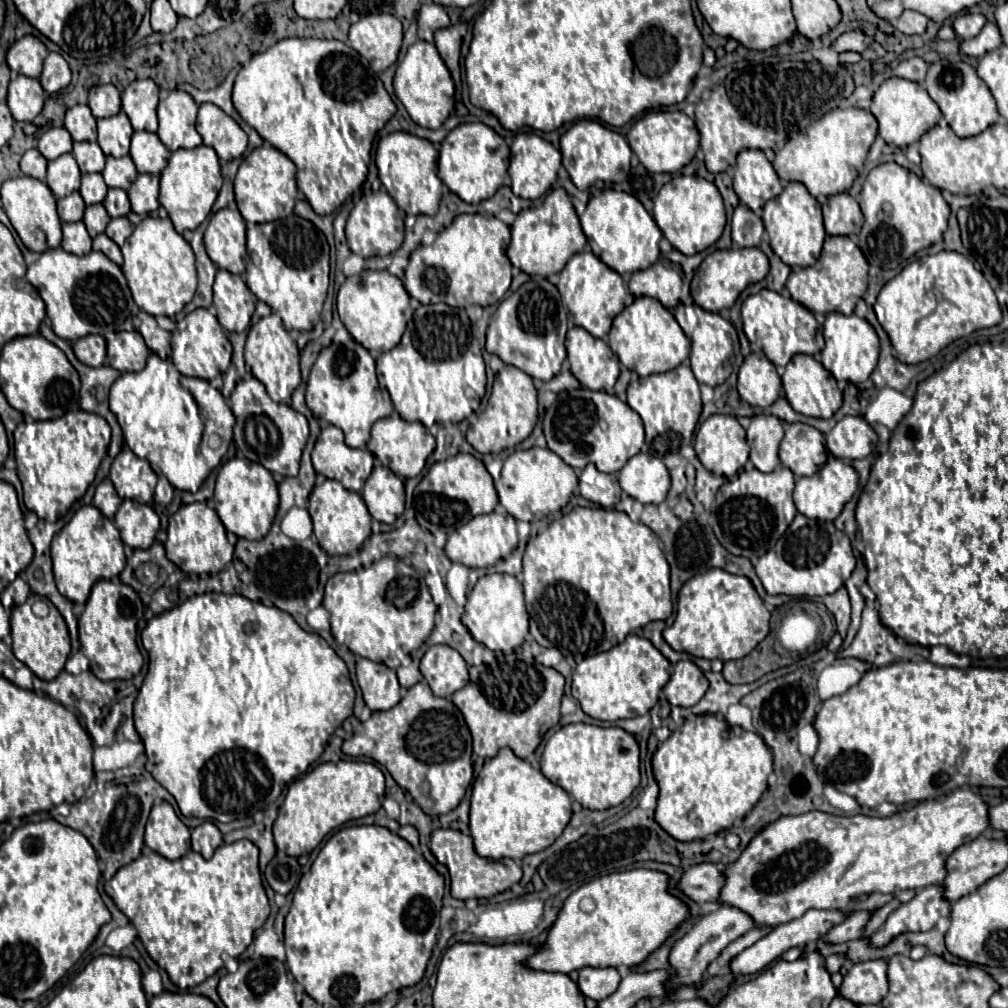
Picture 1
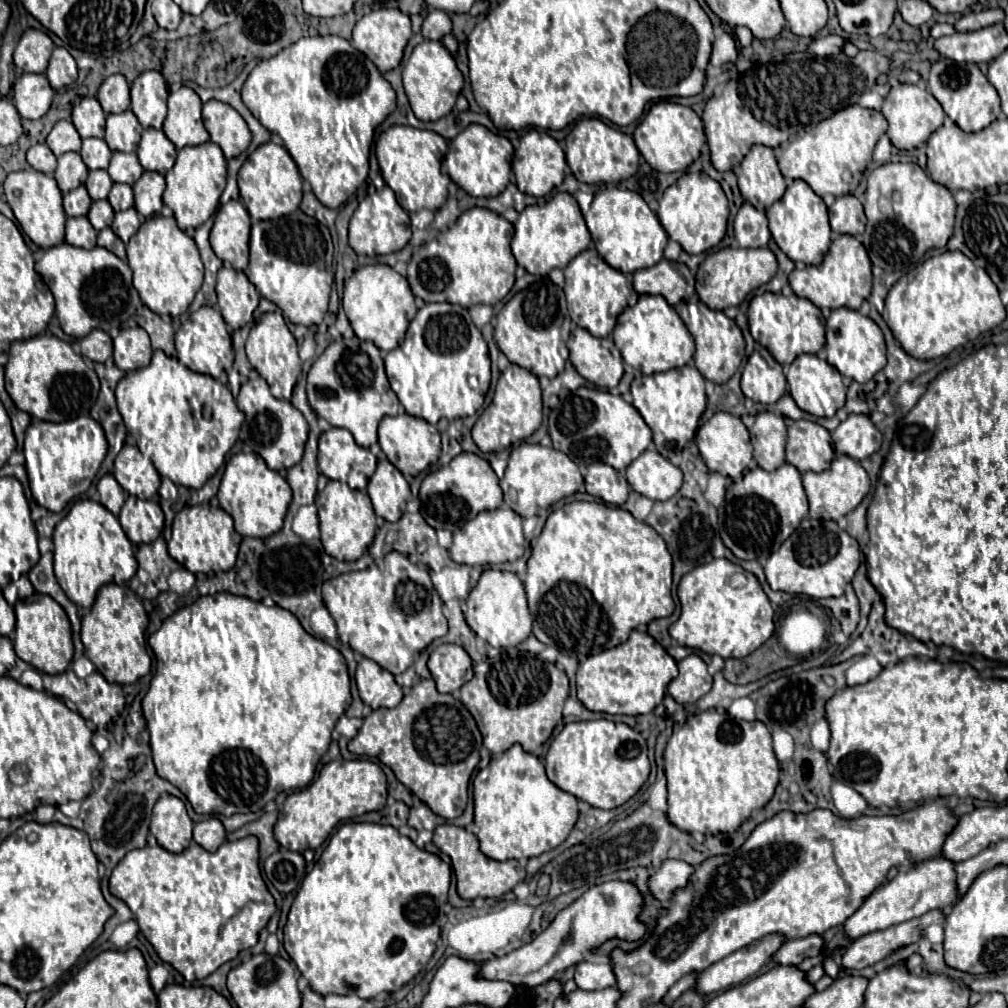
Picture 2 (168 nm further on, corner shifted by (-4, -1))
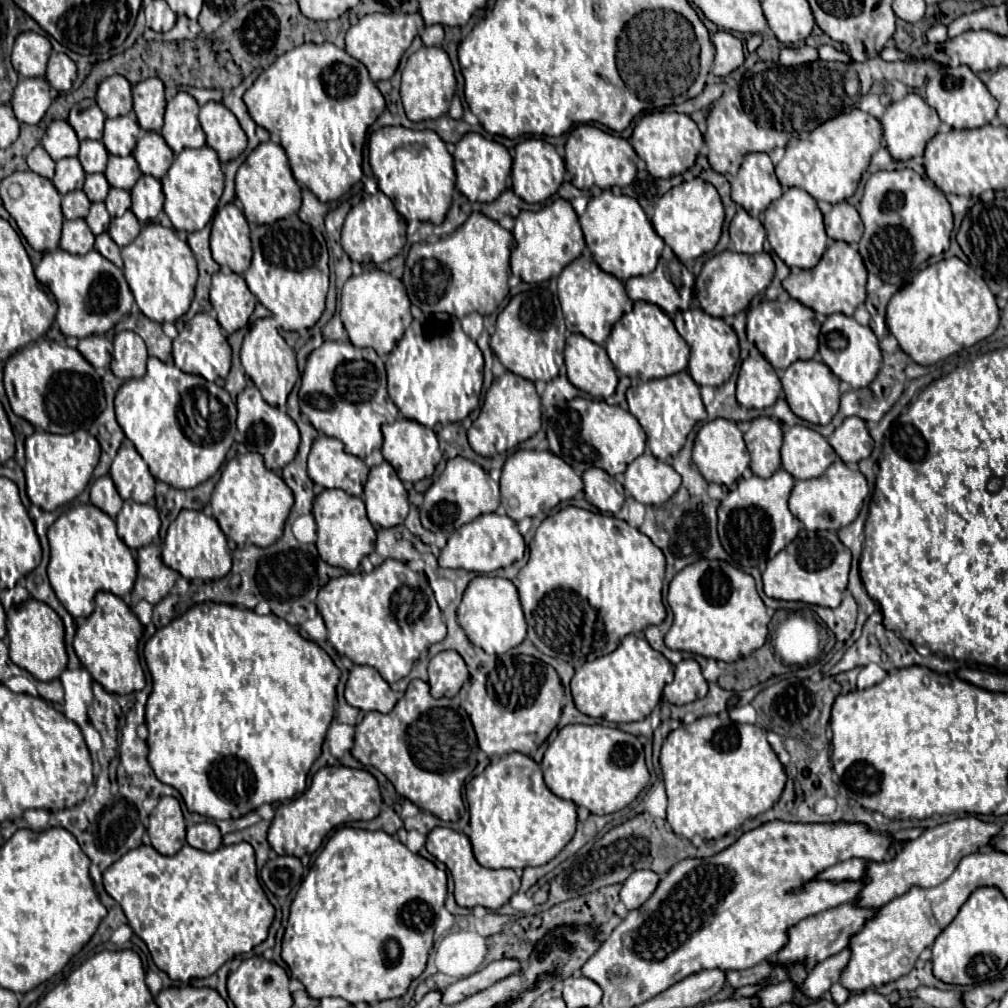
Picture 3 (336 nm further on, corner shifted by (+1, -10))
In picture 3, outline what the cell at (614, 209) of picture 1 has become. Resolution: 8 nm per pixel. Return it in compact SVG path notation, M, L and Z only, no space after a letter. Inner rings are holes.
M603 191L601 195L589 201L585 213L579 217L579 223L587 247L603 271L615 275L621 281L627 281L631 277L649 275L655 269L665 243L655 233L645 211L633 197L613 195L611 191Z

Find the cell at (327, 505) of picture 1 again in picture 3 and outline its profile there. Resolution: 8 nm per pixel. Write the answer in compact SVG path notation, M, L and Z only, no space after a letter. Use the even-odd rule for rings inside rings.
M325 489L321 495L315 497L313 511L317 523L317 549L321 559L345 571L355 571L361 559L375 547L375 529L367 519L363 499L353 497L343 489Z

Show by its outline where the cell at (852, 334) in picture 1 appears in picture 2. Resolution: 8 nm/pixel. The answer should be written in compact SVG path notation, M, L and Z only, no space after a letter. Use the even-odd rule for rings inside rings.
M848 308L832 310L830 318L826 320L826 352L828 364L832 364L842 376L856 382L872 380L874 374L886 366L886 344L882 330L870 318Z

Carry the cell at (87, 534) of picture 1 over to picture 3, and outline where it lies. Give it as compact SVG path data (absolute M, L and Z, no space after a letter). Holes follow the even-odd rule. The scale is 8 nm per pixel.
M85 503L63 513L47 531L51 559L49 559L49 581L71 617L89 617L93 611L95 595L109 591L117 597L131 593L137 577L137 563L131 549L119 539L115 521L99 507Z

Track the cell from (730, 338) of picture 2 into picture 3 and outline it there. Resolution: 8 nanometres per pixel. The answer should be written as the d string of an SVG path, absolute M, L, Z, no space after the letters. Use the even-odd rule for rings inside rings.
M698 308L678 312L673 317L673 322L678 333L691 349L687 370L691 373L693 381L697 385L709 385L709 387L723 385L731 377L740 360L739 341L735 331L723 319L707 315L703 309Z

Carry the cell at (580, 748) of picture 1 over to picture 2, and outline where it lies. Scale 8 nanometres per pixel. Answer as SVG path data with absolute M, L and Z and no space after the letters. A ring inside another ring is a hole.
M604 718L566 724L550 744L544 766L552 784L602 810L612 810L628 802L650 774L646 740L630 726Z

